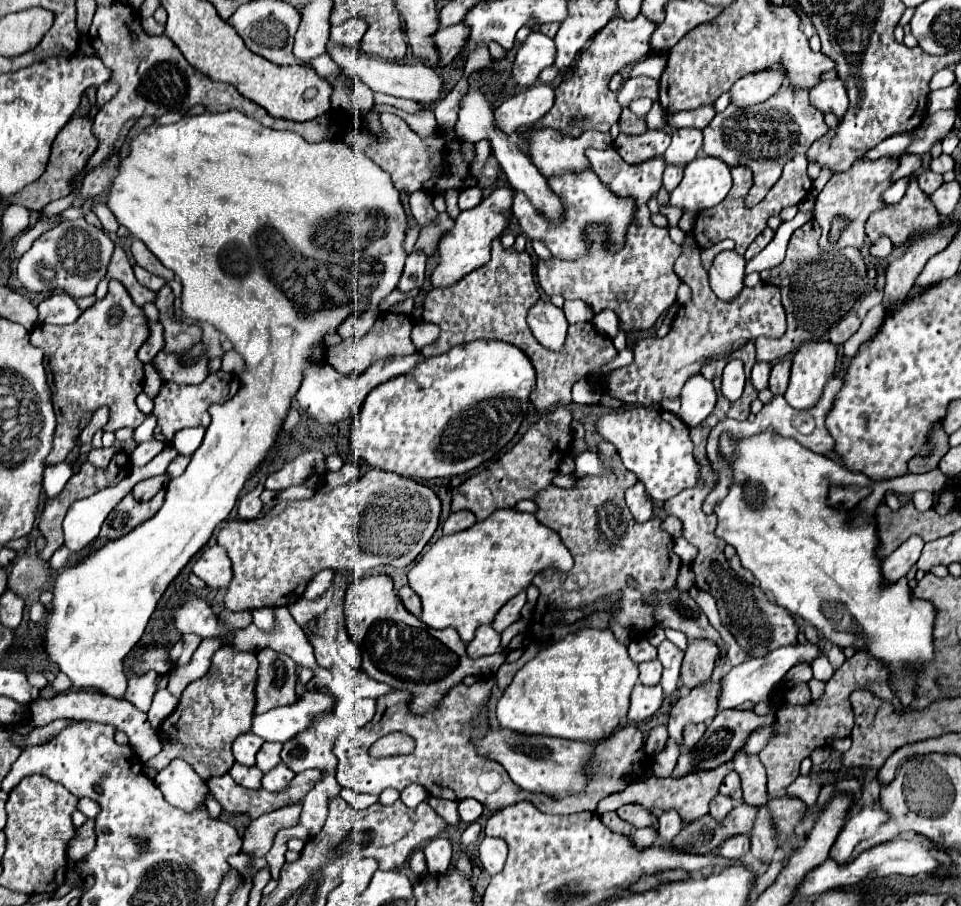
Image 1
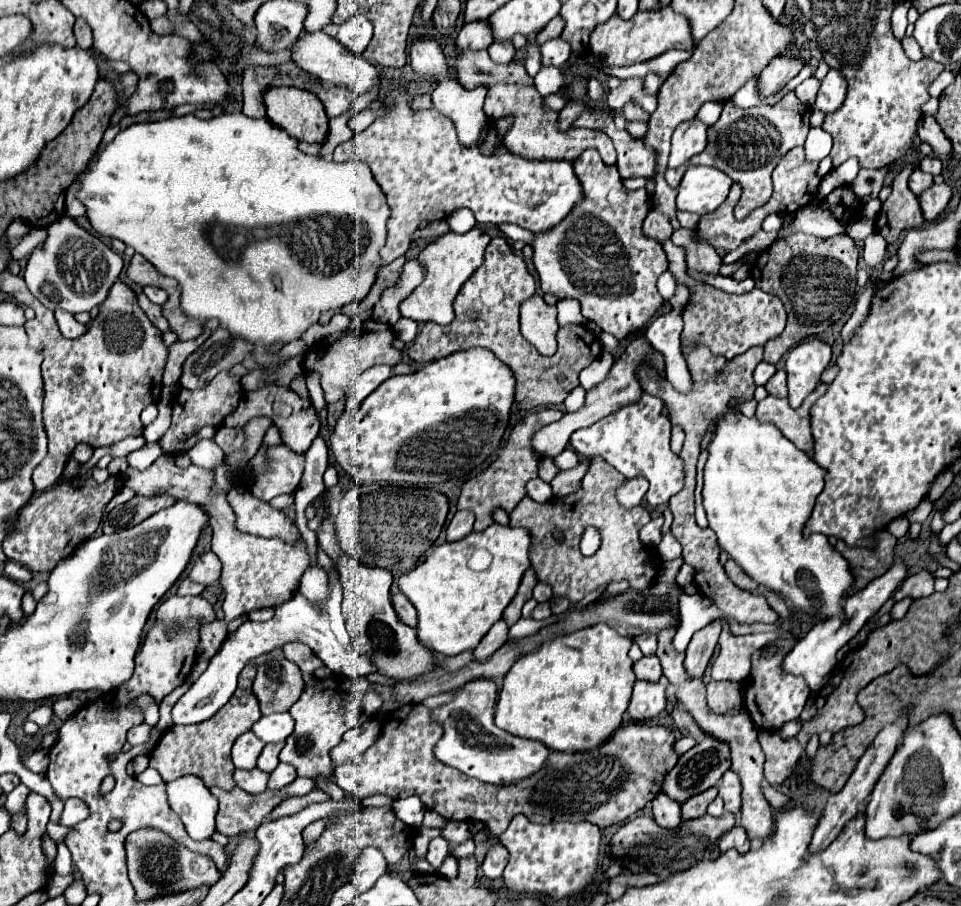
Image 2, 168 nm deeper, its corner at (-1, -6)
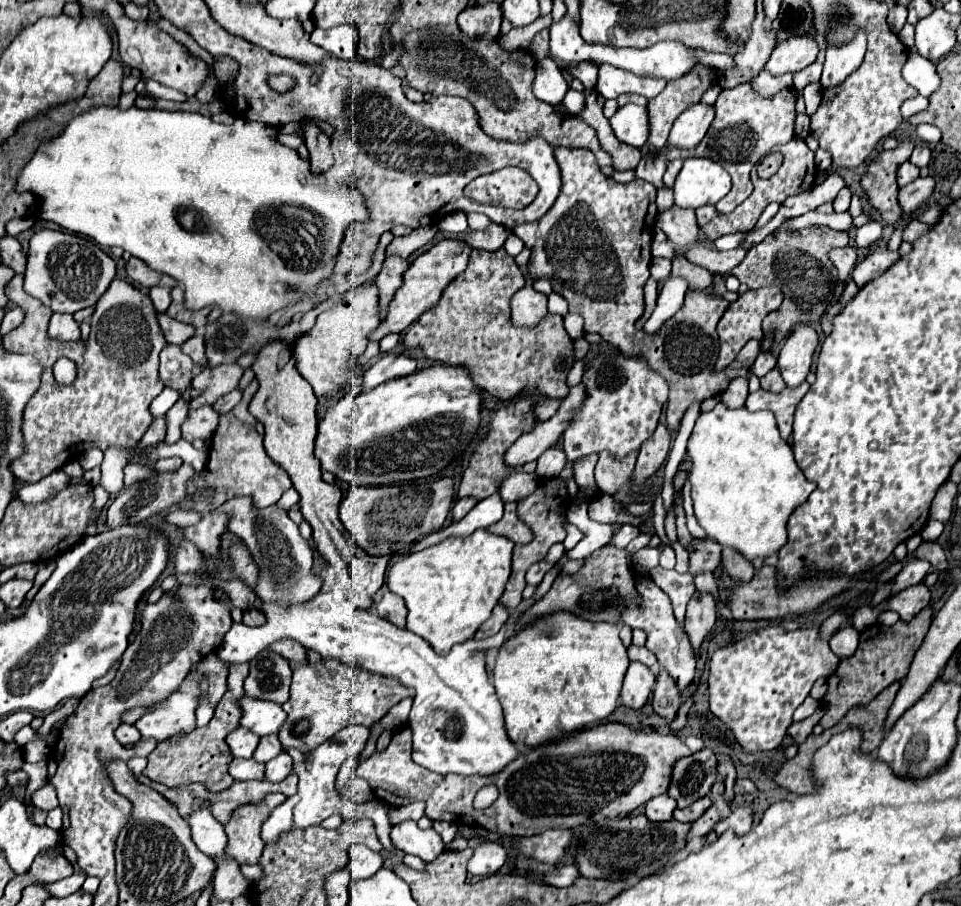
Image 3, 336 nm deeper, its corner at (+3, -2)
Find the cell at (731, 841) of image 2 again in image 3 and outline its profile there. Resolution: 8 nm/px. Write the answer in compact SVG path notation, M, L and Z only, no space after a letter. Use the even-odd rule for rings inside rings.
M736 807L726 819L720 819L714 825L716 835L722 835L722 831L726 829L734 829L738 835L748 833L752 827L752 809L750 807Z

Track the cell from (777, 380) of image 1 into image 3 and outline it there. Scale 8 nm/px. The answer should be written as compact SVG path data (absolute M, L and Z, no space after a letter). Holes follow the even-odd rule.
M772 369L770 373L766 373L760 379L760 385L762 385L762 389L772 391L772 393L778 393L778 391L782 391L786 387L786 383L784 383L784 379L782 379L782 375L780 375L778 369Z

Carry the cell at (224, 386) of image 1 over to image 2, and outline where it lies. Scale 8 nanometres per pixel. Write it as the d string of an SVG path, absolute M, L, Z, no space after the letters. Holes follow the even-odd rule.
M228 371L218 373L206 387L202 389L180 389L178 395L172 401L172 425L170 429L158 439L158 445L166 455L178 455L188 451L194 443L206 437L214 437L214 433L220 429L224 419L236 411L244 391L240 387L240 377L230 375Z

